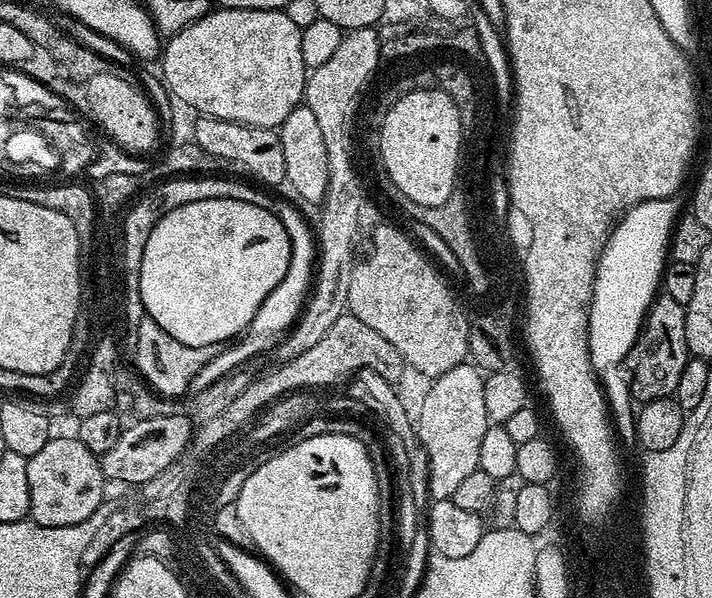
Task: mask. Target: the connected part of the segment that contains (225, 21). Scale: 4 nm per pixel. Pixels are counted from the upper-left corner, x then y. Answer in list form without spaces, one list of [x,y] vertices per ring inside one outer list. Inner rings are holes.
[[[222,8],[208,12],[206,18],[167,37],[159,57],[159,75],[187,98],[199,115],[233,120],[250,126],[279,129],[280,124],[304,100],[306,69],[302,62],[302,34],[283,10]]]

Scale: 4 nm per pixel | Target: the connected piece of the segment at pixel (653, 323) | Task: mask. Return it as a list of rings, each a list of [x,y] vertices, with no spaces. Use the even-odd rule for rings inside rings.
[[[660,294],[655,297],[644,315],[644,323],[628,352],[627,366],[632,367],[630,373],[631,399],[636,402],[650,400],[666,400],[675,393],[678,378],[682,374],[682,366],[690,359],[686,346],[686,314],[685,305],[674,302],[674,298]]]

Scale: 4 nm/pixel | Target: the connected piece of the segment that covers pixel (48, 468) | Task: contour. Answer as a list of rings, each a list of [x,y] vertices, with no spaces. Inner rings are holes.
[[[53,435],[51,440],[38,450],[38,454],[28,457],[28,473],[30,474],[30,519],[38,526],[74,526],[90,514],[101,511],[104,500],[104,484],[106,477],[100,467],[100,457],[95,456],[86,446],[82,446],[79,438],[72,440],[68,436]]]

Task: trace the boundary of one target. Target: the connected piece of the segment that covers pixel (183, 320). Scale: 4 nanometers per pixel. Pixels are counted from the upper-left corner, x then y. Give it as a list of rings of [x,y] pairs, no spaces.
[[[234,198],[186,202],[186,206],[164,213],[146,238],[140,263],[141,302],[147,319],[158,322],[170,338],[178,338],[186,346],[223,345],[243,333],[270,290],[286,278],[289,266],[290,238],[275,212]]]

